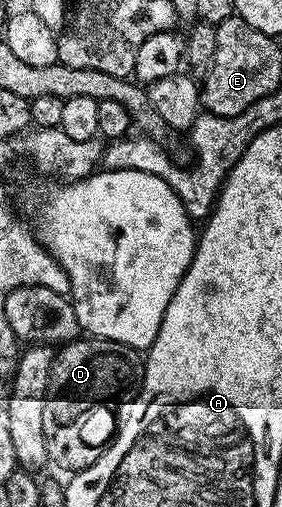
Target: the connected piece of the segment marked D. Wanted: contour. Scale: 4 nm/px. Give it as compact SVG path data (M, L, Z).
M86 335L61 346L54 354L54 366L50 372L50 382L44 399L44 435L48 443L50 461L62 469L70 469L69 471L87 469L89 465L96 463L96 459L100 459L103 449L110 444L116 432L116 413L114 417L113 411L98 401L106 401L125 389L133 390L141 386L143 372L143 354L124 343Z

